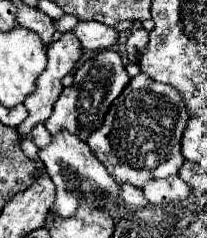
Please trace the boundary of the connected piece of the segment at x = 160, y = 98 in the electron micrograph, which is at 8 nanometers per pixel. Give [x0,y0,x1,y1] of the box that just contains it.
[86,73,188,187]

